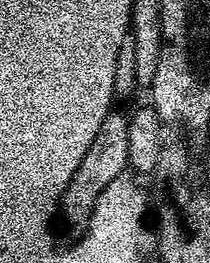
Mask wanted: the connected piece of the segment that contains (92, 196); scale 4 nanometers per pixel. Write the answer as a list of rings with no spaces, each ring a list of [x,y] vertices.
[[[118,109],[111,110],[102,126],[98,129],[94,141],[87,148],[86,155],[78,165],[78,170],[64,188],[60,201],[60,217],[72,229],[83,230],[92,215],[97,197],[114,181],[125,174],[128,164],[128,117]]]

